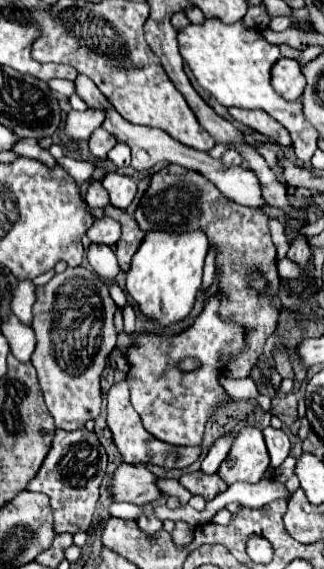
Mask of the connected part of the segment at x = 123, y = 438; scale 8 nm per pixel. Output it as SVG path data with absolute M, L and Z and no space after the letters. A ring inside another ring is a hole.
M126 380L116 382L110 392L108 392L108 428L112 430L114 442L124 458L124 462L128 464L138 464L138 462L152 462L164 468L186 468L190 466L198 456L200 456L200 446L172 446L172 444L164 444L158 438L154 438L150 432L146 432L146 428L140 422L140 416L136 414L136 410L130 404L130 390Z

